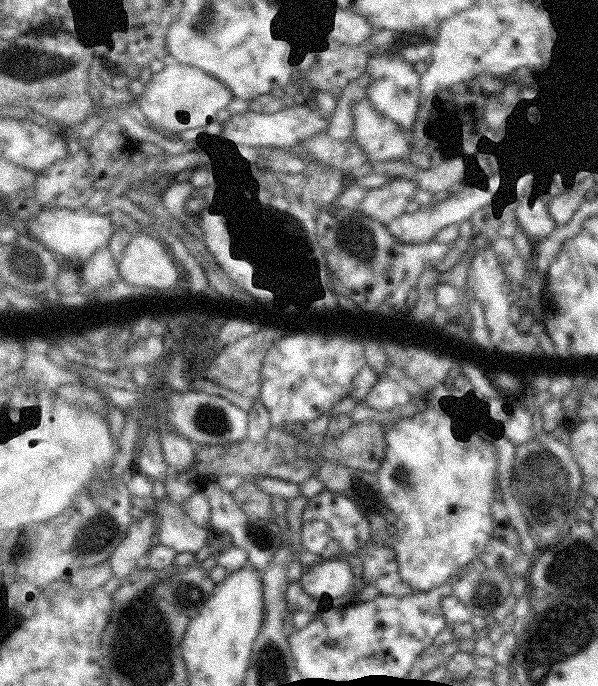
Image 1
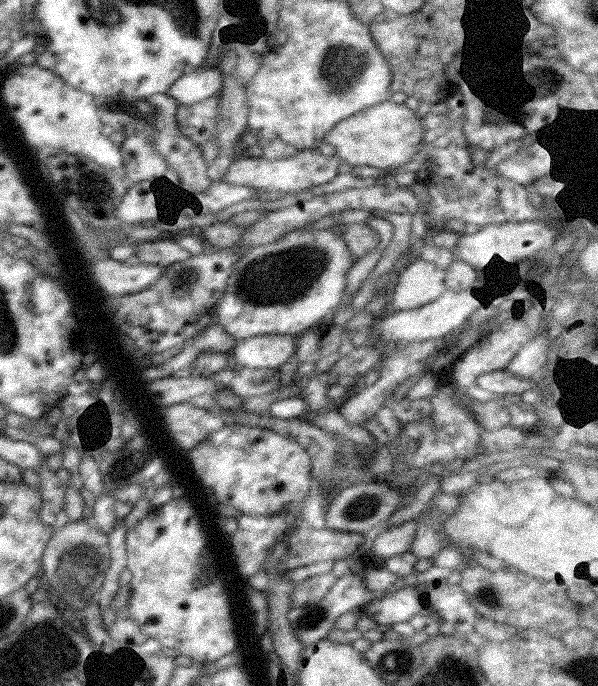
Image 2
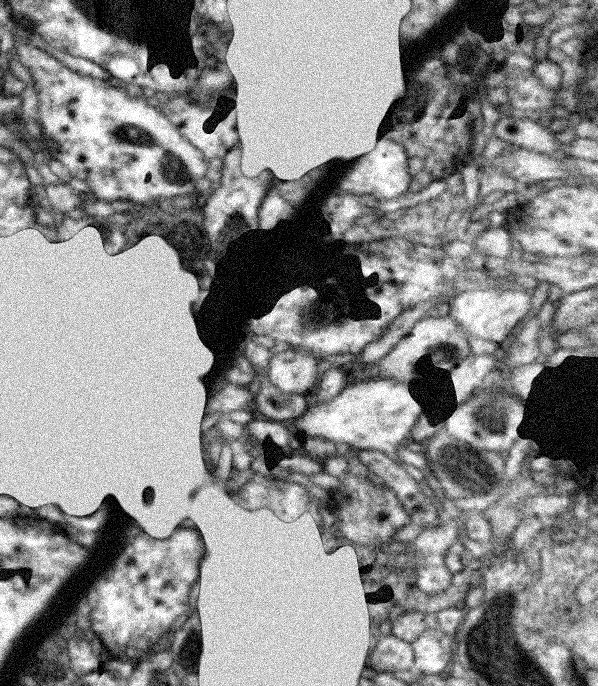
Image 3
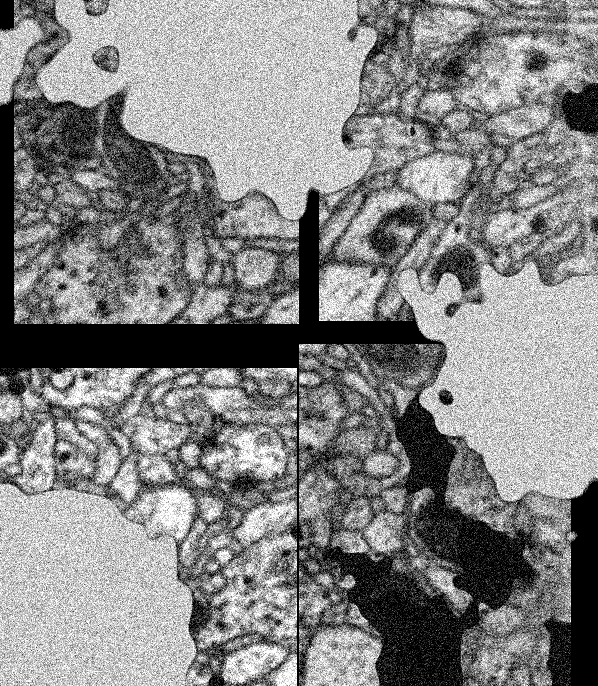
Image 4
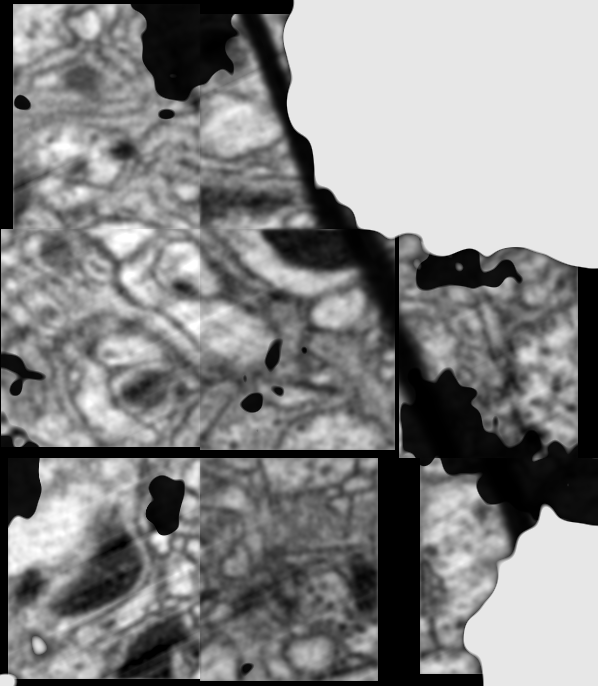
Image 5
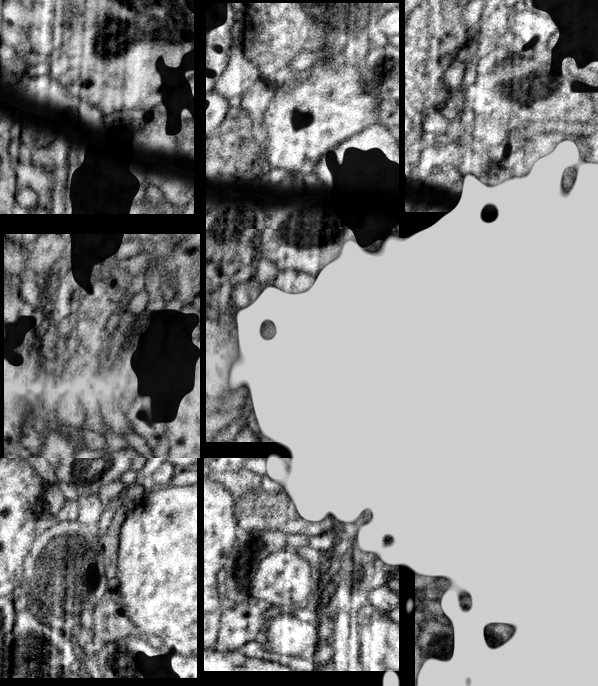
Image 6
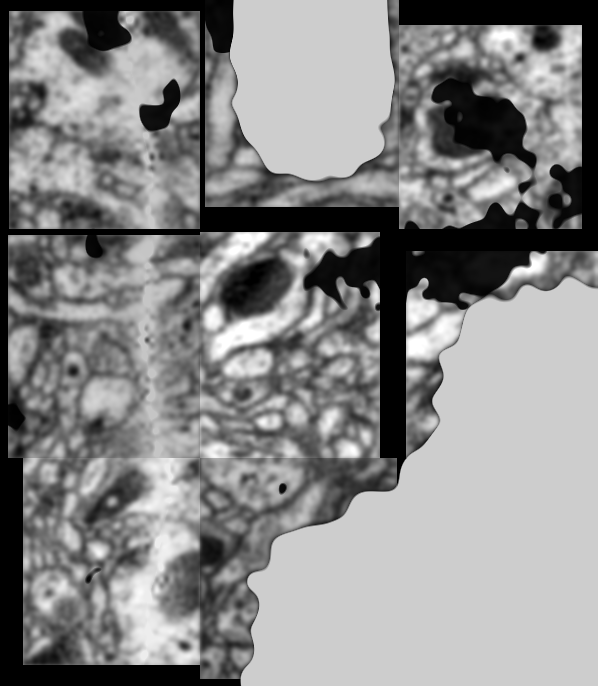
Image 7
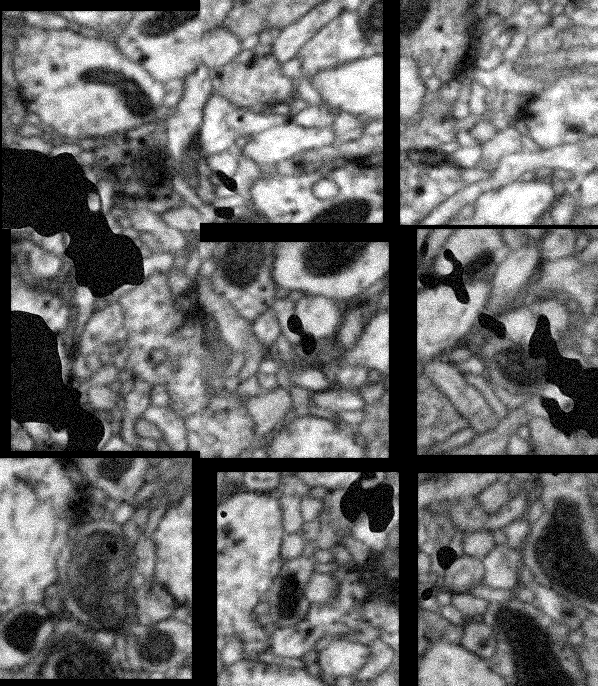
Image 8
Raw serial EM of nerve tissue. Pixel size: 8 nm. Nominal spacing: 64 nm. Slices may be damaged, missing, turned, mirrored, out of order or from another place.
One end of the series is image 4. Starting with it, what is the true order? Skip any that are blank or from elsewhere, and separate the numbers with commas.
4, 3, 8, 5, 6, 1, 2, 7

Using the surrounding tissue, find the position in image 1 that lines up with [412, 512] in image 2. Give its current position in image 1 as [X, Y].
[166, 430]

